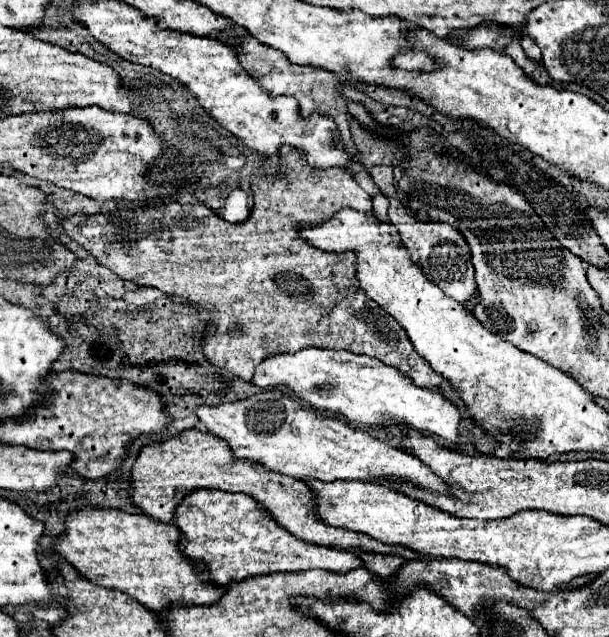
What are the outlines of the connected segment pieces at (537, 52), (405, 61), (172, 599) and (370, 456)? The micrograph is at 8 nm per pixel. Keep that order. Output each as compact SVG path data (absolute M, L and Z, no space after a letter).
M524 37L520 42L525 54L529 59L531 59L531 61L535 61L537 63L541 62L541 50L535 41L530 37Z
M425 51L401 53L391 59L391 65L403 71L419 71L419 73L429 73L429 71L439 69L439 63L433 57L429 57Z
M83 507L71 511L65 517L65 537L59 539L53 549L87 581L123 591L155 613L173 603L207 605L219 601L223 595L221 587L201 579L207 575L203 567L179 553L177 527L147 515L107 507Z
M279 389L261 391L243 401L221 403L215 407L199 405L195 415L211 435L227 441L235 457L255 459L267 469L283 475L297 479L315 477L319 481L383 481L385 477L391 477L407 479L417 487L431 489L435 493L447 491L447 485L441 485L441 479L417 457L399 447L383 443L369 431L351 427L341 419L307 411L297 399Z

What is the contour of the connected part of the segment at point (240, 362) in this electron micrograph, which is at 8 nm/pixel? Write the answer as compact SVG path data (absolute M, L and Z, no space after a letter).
M283 147L279 149L279 165L277 165L277 173L271 173L267 175L263 169L261 171L255 171L251 175L251 185L253 185L253 197L255 197L255 203L253 203L253 213L249 215L249 219L245 223L239 223L239 225L231 225L227 221L223 221L219 215L215 215L211 209L207 209L205 205L179 205L179 203L157 203L157 205L145 205L145 207L133 207L133 209L117 209L117 211L111 211L111 213L97 213L97 215L71 215L71 217L65 217L59 221L59 225L63 227L63 233L67 237L71 237L73 241L77 241L79 245L83 245L83 249L87 249L99 265L111 269L115 275L119 275L121 279L125 281L131 281L131 283L137 283L137 285L151 285L151 287L157 287L161 289L163 293L167 295L179 295L183 299L187 299L193 307L197 307L199 311L209 311L211 313L211 319L209 323L217 329L215 335L205 335L203 337L203 355L207 357L207 361L215 367L221 367L221 369L227 369L229 373L233 373L235 377L243 379L243 381L249 381L253 377L253 371L255 367L267 357L267 355L275 355L275 353L295 353L303 347L323 347L323 349L347 349L351 353L357 353L357 355L369 355L369 357L375 357L379 361L383 361L385 365L389 367L395 367L399 369L405 377L409 377L415 385L419 387L437 387L441 383L441 375L437 375L435 371L431 371L429 363L425 359L421 359L409 337L403 333L403 327L399 327L399 323L387 315L373 299L369 299L361 289L359 289L359 283L355 281L355 255L353 253L343 253L343 255L335 255L335 253L325 253L325 251L319 251L315 247L309 247L297 233L297 227L299 223L311 223L311 225L317 225L321 223L323 219L329 219L329 215L335 215L339 209L343 207L353 207L357 211L363 211L363 213L371 213L371 199L369 195L357 185L357 181L351 177L351 173L345 169L345 167L329 167L329 169L317 169L317 167L311 167L305 159L303 153L299 153L297 149L293 147Z

